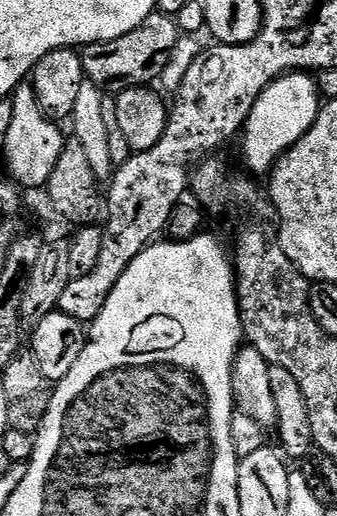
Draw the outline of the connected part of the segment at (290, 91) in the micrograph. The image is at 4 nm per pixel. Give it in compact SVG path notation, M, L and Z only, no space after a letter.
M287 72L276 82L268 85L260 94L256 106L252 106L252 114L248 114L246 127L240 133L242 160L247 164L245 167L251 173L269 173L278 159L293 144L300 142L300 138L304 138L306 131L316 122L319 107L318 82L313 75Z

